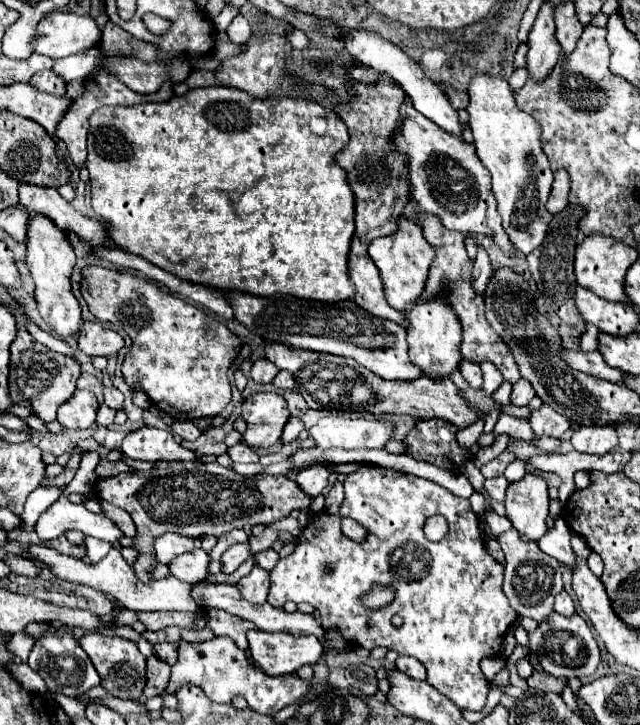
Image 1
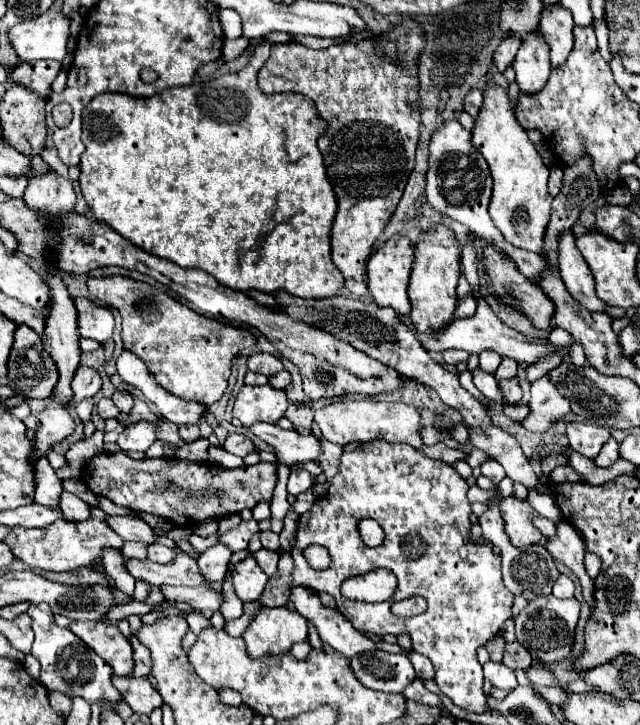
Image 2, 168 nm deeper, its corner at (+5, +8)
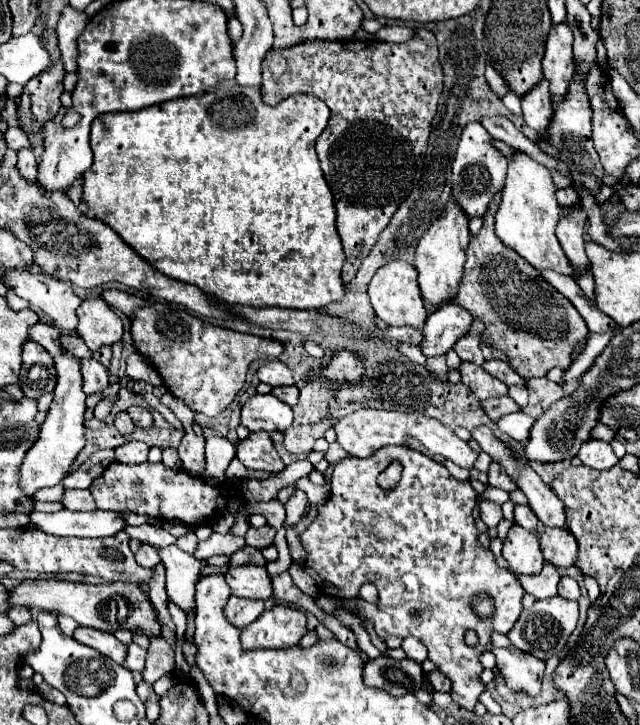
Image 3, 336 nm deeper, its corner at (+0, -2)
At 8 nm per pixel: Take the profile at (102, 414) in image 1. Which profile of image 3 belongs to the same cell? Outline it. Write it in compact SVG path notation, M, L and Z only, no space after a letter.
M118 412L116 420L114 420L116 428L120 434L132 434L136 430L136 424L132 422L132 418L128 416L128 412Z

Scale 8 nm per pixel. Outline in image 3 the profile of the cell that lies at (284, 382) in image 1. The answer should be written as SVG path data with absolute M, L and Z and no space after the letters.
M278 386L272 390L272 394L276 398L280 398L282 402L286 402L288 406L294 406L298 402L298 388L296 386Z

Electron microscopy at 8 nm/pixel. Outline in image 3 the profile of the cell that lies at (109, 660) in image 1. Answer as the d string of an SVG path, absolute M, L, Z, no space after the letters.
M76 628L74 638L106 656L110 656L114 662L124 664L126 658L126 650L128 646L122 644L114 634L110 632L102 632L102 630L94 630L94 628Z

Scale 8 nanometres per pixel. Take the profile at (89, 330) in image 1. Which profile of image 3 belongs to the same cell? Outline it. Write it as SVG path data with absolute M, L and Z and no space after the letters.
M102 298L84 300L78 306L78 320L76 332L84 338L90 350L98 350L106 344L112 346L122 338L122 320Z

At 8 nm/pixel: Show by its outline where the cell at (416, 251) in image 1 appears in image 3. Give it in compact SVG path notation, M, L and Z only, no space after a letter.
M394 260L386 266L382 266L370 286L368 286L370 302L376 310L376 316L384 320L388 326L412 326L412 328L422 328L422 324L428 318L428 310L424 308L422 292L418 288L418 274L416 268L404 260Z

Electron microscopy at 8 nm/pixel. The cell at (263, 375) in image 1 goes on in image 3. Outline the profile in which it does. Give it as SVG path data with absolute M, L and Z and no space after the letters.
M280 360L262 364L258 368L258 378L260 378L260 382L266 382L270 386L292 386L294 384L290 368Z

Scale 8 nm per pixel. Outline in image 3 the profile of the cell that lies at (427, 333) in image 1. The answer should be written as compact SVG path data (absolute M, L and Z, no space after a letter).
M450 198L448 204L444 206L442 214L432 222L432 226L420 238L418 248L416 248L414 268L418 270L418 284L420 284L422 296L428 304L430 312L454 298L454 292L458 290L458 284L462 280L462 268L464 268L464 260L466 260L468 240L470 240L468 216L454 202L454 198Z

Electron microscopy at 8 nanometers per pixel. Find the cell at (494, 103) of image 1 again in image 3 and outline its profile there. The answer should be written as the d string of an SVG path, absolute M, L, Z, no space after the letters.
M516 152L512 158L508 158L506 186L502 194L502 204L496 212L496 234L508 248L516 248L520 256L530 260L534 268L574 276L576 268L570 264L556 238L558 218L560 206L556 202L556 186L552 182L550 170L534 162L524 152Z

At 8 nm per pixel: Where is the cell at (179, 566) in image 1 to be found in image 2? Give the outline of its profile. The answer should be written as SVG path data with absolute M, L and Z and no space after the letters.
M149 544L149 554L147 558L151 562L159 562L159 564L171 564L179 554L179 548L169 548L169 546L161 546L161 544Z

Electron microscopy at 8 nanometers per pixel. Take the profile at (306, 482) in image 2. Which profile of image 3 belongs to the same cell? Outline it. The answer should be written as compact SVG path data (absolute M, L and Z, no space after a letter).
M296 490L296 494L290 496L290 500L286 502L286 522L284 522L286 528L290 528L302 520L302 516L306 512L306 504L308 504L308 500L302 490Z

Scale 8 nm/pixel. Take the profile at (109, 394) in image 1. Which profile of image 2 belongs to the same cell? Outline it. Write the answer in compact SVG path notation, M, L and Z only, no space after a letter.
M115 392L111 400L121 408L121 412L129 412L133 408L133 396L129 392Z

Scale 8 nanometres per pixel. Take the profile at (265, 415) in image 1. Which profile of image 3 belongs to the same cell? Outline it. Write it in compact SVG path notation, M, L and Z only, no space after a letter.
M254 394L244 406L242 406L242 424L250 430L266 430L284 432L292 424L292 408L288 404L282 404L276 396L268 394Z

